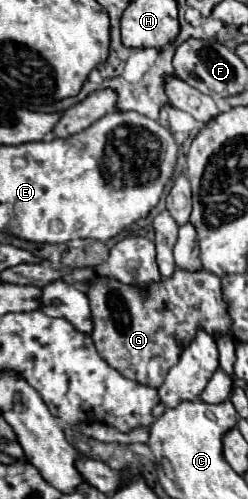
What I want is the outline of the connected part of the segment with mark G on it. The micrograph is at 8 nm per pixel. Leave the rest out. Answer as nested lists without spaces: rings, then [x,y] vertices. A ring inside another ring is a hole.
[[[177,270],[171,278],[163,278],[159,284],[153,284],[147,298],[143,298],[137,288],[125,286],[113,278],[95,278],[89,284],[87,296],[91,304],[91,314],[93,314],[91,338],[101,358],[125,378],[137,384],[145,384],[149,388],[161,386],[169,368],[177,364],[177,358],[181,356],[183,346],[187,346],[195,338],[197,326],[203,326],[211,336],[217,336],[221,332],[229,332],[229,324],[231,324],[223,302],[223,294],[221,294],[221,280],[207,270],[201,270],[201,272]]]

